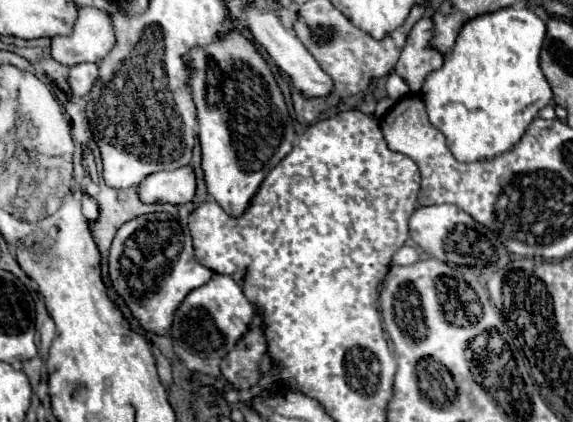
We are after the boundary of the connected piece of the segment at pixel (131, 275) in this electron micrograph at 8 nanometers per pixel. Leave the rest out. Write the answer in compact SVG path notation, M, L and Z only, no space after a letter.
M152 213L124 223L112 241L108 267L112 287L124 299L132 317L148 333L162 337L170 337L172 317L180 301L214 275L196 261L188 227L168 213Z

